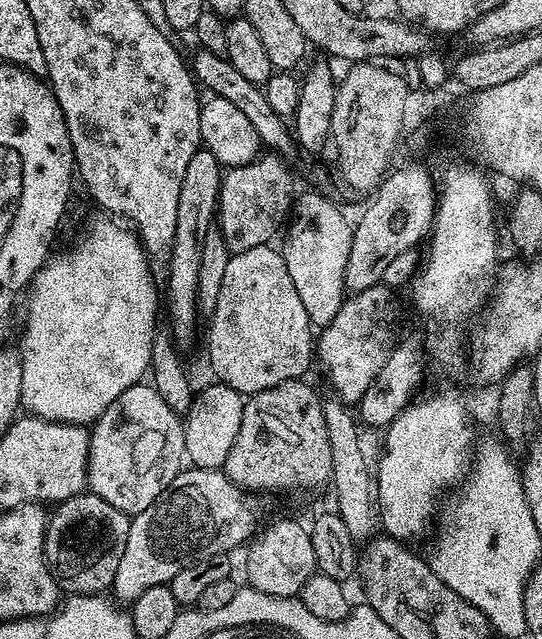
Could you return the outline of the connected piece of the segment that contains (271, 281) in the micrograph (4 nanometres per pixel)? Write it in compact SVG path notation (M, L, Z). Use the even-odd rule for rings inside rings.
M274 246L258 247L257 249L247 249L232 254L229 265L225 265L225 277L221 280L221 294L217 296L217 309L210 312L211 328L207 331L207 359L211 362L211 371L216 376L218 382L226 387L232 387L234 391L239 392L244 397L250 397L265 391L270 387L275 387L279 383L285 383L289 379L299 379L307 371L307 366L313 363L313 326L310 317L306 315L304 305L301 305L301 299L298 296L297 288L293 285L293 280L289 277L289 270L286 269L286 261L283 260L282 250Z

